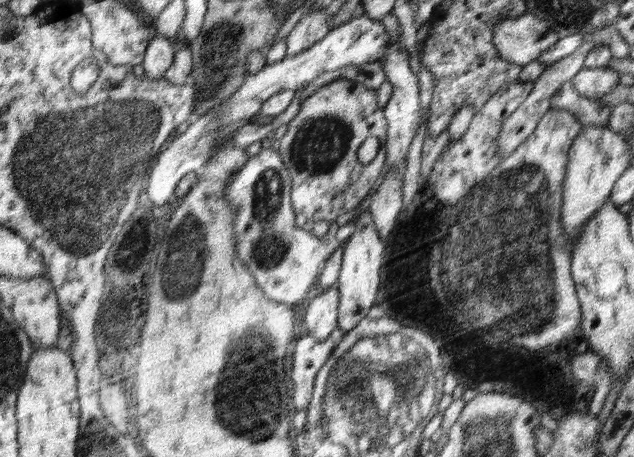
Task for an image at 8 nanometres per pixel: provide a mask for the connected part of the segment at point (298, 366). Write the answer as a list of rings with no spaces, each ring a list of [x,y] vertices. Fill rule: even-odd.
[[[336,327],[327,339],[317,340],[308,331],[291,343],[289,382],[295,410],[306,410],[312,398],[317,372],[346,333]]]

